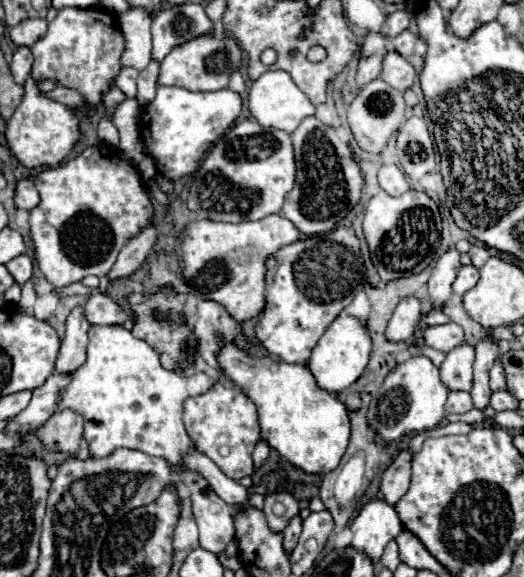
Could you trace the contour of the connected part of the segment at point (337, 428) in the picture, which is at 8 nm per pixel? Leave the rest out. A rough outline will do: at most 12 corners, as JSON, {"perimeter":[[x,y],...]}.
{"perimeter":[[224,342],[262,438],[308,474],[340,464],[348,410],[306,366]]}

